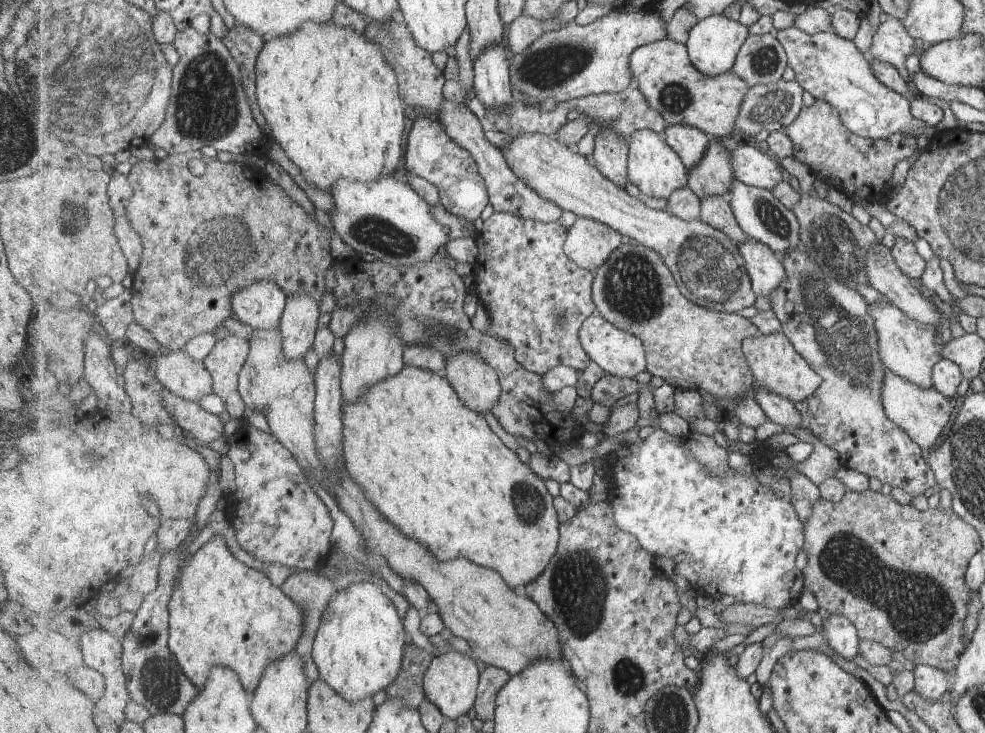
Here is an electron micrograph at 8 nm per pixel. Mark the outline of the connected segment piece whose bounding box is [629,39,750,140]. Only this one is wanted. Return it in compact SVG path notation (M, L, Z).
M667 39L637 48L629 68L649 106L657 110L669 126L693 126L714 136L716 140L730 135L736 129L741 104L744 104L750 88L746 80L737 76L733 70L715 77L705 76L693 66L686 44Z

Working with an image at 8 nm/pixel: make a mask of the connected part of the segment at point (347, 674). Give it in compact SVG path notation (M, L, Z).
M373 581L353 583L338 591L328 602L321 626L314 642L313 658L320 670L320 678L340 692L347 700L357 702L372 697L379 690L387 690L402 669L408 642L403 621L397 614L395 604L389 600L383 590Z

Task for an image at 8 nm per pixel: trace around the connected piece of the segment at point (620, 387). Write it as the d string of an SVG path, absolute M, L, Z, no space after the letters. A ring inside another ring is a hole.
M611 373L599 379L591 390L591 400L597 404L613 408L625 396L637 392L638 384L633 378L619 378Z

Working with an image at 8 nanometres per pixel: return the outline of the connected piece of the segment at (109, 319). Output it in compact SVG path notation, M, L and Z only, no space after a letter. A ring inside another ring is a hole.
M130 288L130 290L125 290L119 298L109 299L107 306L101 312L101 324L115 340L124 338L123 340L126 341L127 328L134 322L131 300L133 300L133 294Z

